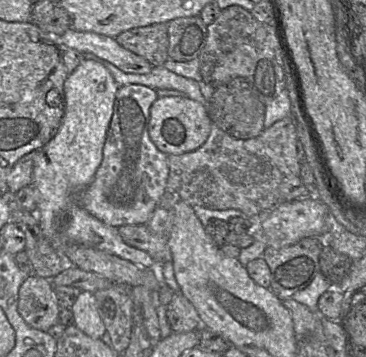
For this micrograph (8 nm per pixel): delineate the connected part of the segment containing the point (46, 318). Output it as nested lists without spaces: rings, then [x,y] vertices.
[[[31,274],[18,292],[18,312],[31,327],[47,331],[59,319],[60,306],[49,279]]]

